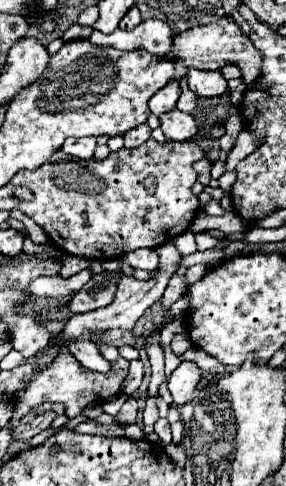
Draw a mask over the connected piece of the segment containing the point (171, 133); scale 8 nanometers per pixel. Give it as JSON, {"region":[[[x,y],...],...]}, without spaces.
{"region":[[[171,110],[167,114],[161,114],[159,120],[161,120],[161,130],[167,140],[177,140],[177,142],[189,140],[199,130],[197,120],[191,114],[181,112],[181,110]]]}

